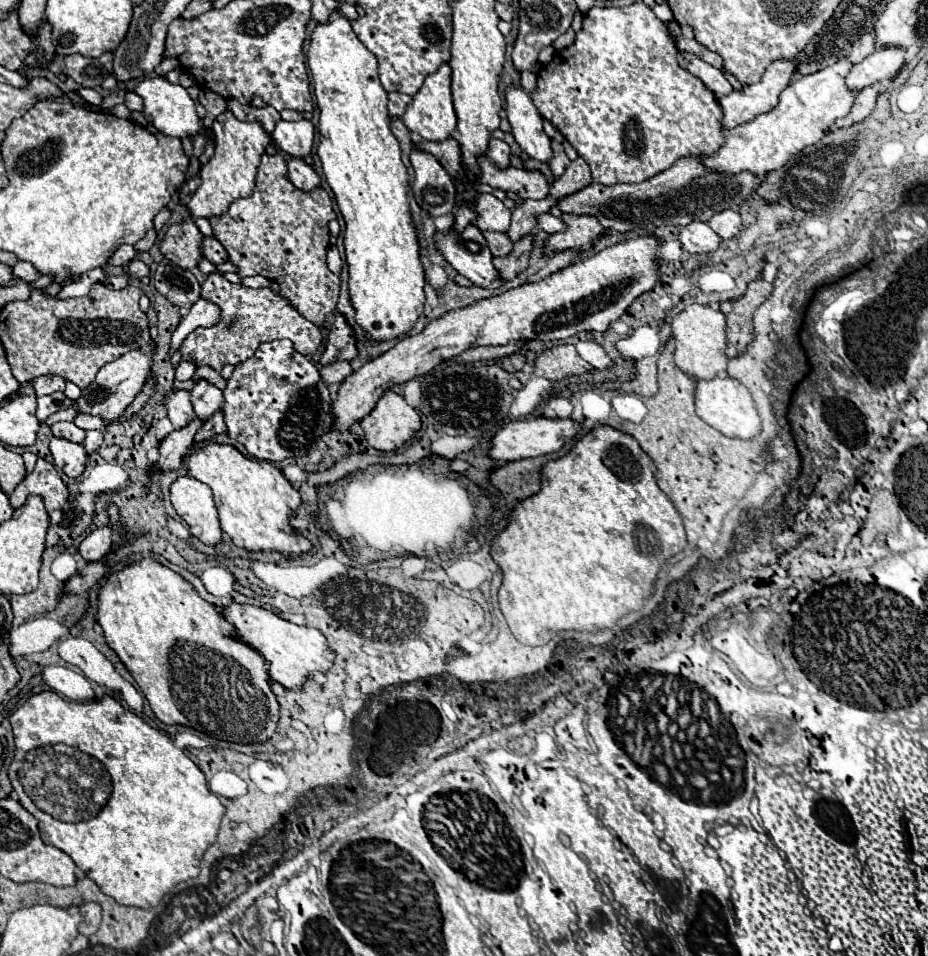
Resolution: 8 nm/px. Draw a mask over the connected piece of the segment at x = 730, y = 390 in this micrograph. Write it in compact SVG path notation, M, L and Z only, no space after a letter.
M714 378L714 380L698 380L696 382L696 412L702 420L706 420L712 428L722 432L728 438L740 438L740 440L752 440L760 436L762 422L756 410L756 404L752 400L752 394L746 386L742 386L738 380L732 378Z

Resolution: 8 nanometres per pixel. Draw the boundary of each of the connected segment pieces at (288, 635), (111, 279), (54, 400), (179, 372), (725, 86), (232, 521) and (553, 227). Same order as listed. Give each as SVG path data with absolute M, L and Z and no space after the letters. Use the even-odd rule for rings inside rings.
M234 602L228 608L222 608L222 614L230 624L236 626L238 638L266 658L266 662L270 664L270 678L288 690L300 690L314 672L328 672L334 664L334 652L330 650L326 636L318 628L292 624L266 608L250 604Z
M128 265L124 266L125 274L123 276L108 276L105 285L113 290L125 288L128 285L130 275L128 274Z
M54 392L50 396L42 396L38 398L38 406L36 406L36 418L40 424L46 424L46 418L50 414L54 414L60 408L68 408L72 404L72 400L68 400L64 396L64 392Z
M180 362L180 366L176 368L176 380L192 380L192 374L194 374L194 364L192 362Z
M690 56L686 70L692 72L696 78L700 78L702 84L704 84L716 98L722 98L722 96L726 96L728 92L734 90L734 88L730 86L730 82L724 78L722 70L718 70L718 68L706 64L706 62L702 62L698 56Z
M210 442L188 456L188 472L196 480L210 486L222 530L238 548L246 548L250 552L274 550L280 554L302 554L312 550L312 542L300 536L290 524L302 502L300 494L274 464L248 458L234 446Z
M552 214L538 216L538 226L540 226L544 232L548 232L548 234L552 234L552 232L564 232L564 222L562 222L560 218L552 216Z

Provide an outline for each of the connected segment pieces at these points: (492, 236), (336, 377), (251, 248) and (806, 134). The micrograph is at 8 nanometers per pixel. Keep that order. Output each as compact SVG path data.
M484 232L484 238L490 246L490 252L494 256L508 256L512 250L512 240L508 240L506 234L502 232Z
M334 362L324 368L320 368L320 378L324 380L326 386L340 384L348 374L352 374L352 364L350 362Z
M264 154L252 196L236 200L226 214L210 218L210 224L242 278L262 274L278 282L280 294L288 298L304 318L322 326L326 316L334 312L340 292L340 278L326 266L328 222L334 218L330 196L322 188L312 192L298 190L288 180L284 156Z
M842 58L816 74L794 78L780 94L780 102L776 108L772 108L772 112L756 116L756 120L750 120L748 124L726 130L724 146L708 156L706 166L726 174L750 170L758 176L764 176L766 172L782 168L790 156L800 154L806 146L818 144L826 130L830 130L838 118L844 118L854 106L856 94L846 86L846 76L852 66L854 64L848 58Z

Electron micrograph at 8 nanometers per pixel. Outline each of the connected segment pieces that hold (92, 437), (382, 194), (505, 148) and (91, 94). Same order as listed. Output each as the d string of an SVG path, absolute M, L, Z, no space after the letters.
M88 430L88 432L86 432L86 440L84 440L86 452L92 454L94 450L98 450L100 444L102 444L102 432L98 432L98 430Z
M340 12L330 16L330 24L318 24L310 46L308 46L308 66L312 72L314 94L320 108L320 134L324 140L318 146L318 156L328 186L334 192L336 204L344 216L344 250L346 264L350 272L348 290L350 304L354 306L354 320L364 330L368 340L384 342L400 338L414 322L420 318L424 308L424 270L420 262L418 236L410 216L408 204L408 172L400 160L400 146L390 130L388 116L388 96L378 78L378 62L364 44L360 44L354 34L350 20Z
M492 140L490 142L490 148L488 148L488 160L494 162L500 170L508 168L510 166L510 146L504 142L504 140Z
M81 88L79 94L85 102L91 105L99 106L103 102L102 96L93 88Z

